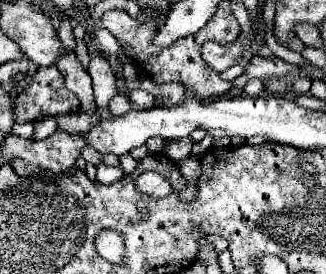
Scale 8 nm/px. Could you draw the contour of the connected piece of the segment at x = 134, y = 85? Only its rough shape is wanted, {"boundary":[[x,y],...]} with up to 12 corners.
{"boundary":[[149,78],[126,82],[129,91],[140,88],[164,107],[181,104],[185,88],[180,83],[159,85]]}

